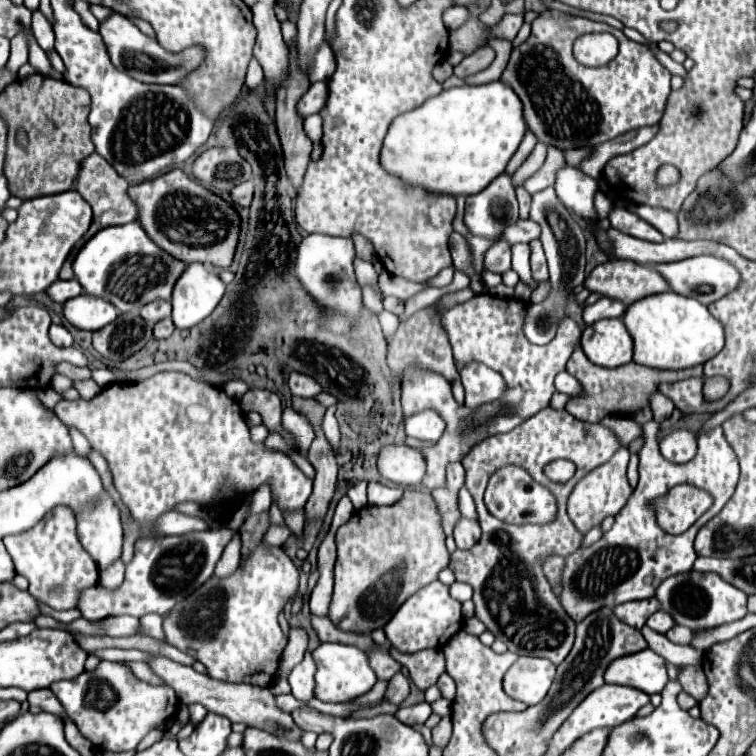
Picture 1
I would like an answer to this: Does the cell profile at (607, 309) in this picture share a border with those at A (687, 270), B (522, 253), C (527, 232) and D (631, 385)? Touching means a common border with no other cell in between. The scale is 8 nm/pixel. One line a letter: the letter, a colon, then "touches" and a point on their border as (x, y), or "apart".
A: apart
B: apart
C: apart
D: apart

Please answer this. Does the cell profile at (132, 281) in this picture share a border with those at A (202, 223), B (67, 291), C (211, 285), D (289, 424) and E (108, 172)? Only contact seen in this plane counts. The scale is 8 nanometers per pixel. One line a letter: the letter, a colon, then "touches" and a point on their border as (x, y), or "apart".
A: touches (159, 245)
B: touches (79, 283)
C: touches (181, 275)
D: apart
E: touches (110, 226)

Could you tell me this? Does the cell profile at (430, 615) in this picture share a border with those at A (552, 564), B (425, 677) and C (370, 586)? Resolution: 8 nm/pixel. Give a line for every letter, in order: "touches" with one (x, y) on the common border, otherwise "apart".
A: apart
B: touches (413, 652)
C: touches (405, 600)

